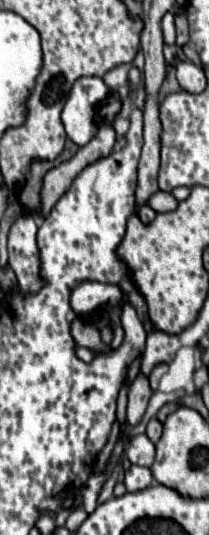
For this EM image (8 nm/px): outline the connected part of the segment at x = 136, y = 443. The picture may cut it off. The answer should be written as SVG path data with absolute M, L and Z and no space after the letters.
M137 434L137 436L133 436L131 442L129 442L127 456L129 456L131 464L151 466L153 460L155 460L155 444L149 440L149 436Z

